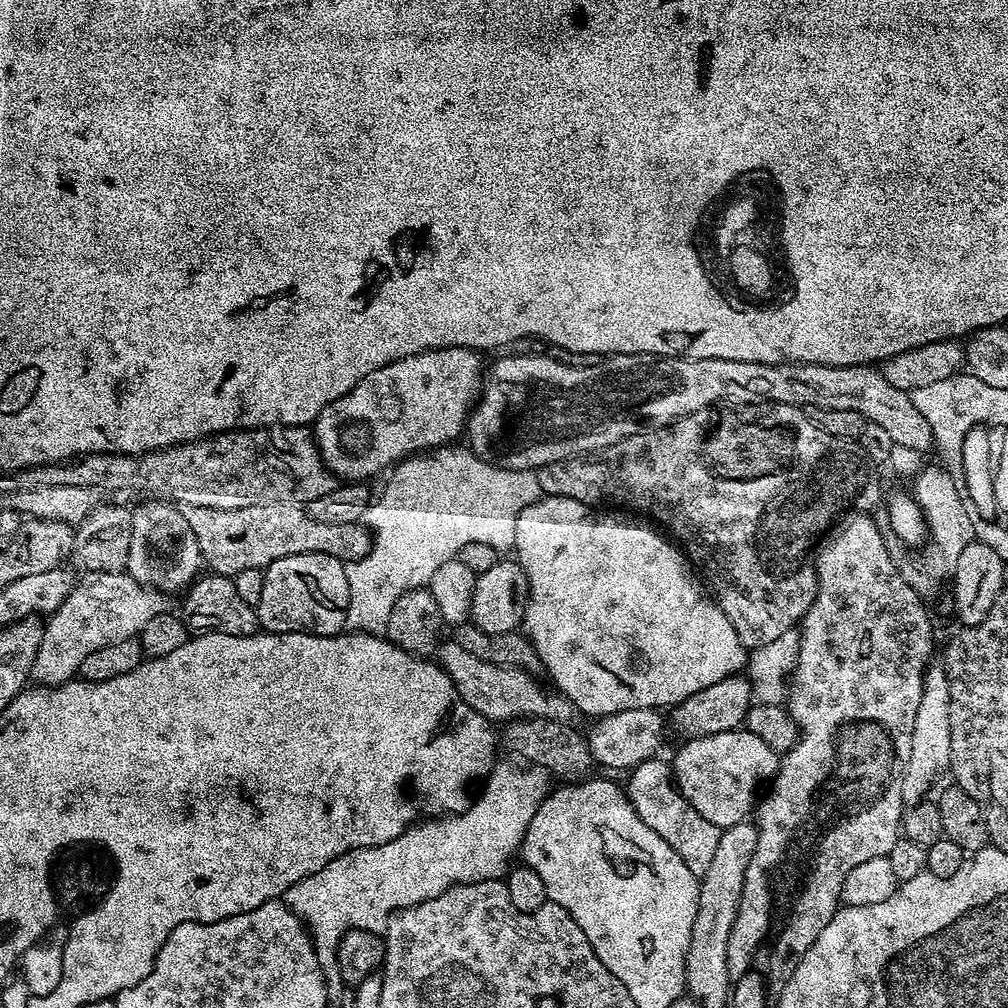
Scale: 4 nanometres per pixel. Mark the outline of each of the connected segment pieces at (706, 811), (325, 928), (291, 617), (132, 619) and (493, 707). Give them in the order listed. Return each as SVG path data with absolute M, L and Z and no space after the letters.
M747 730L694 736L683 743L676 757L671 757L670 767L674 783L686 802L690 802L706 822L714 822L714 826L722 830L745 823L753 815L762 786L780 769L778 753Z
M497 763L483 781L479 789L480 797L477 800L475 797L465 812L457 812L454 816L421 819L405 827L404 832L398 834L398 838L385 844L369 848L349 848L341 856L335 856L330 862L326 862L322 870L309 872L306 878L302 878L302 882L290 886L290 890L284 892L284 903L295 916L303 920L304 927L312 937L320 969L324 972L324 981L328 983L329 1005L336 1006L340 1000L340 991L345 991L346 988L344 977L340 974L338 946L340 939L351 928L382 934L388 928L388 920L392 913L398 908L409 908L418 902L438 898L438 894L442 894L454 884L499 880L507 873L510 867L508 859L519 853L520 843L524 841L524 835L530 826L530 818L538 814L538 806L542 806L554 784L552 773L542 766L533 764L523 767Z
M307 552L306 554L290 554L286 558L278 558L269 568L264 569L264 581L262 582L262 599L258 601L256 616L260 620L260 626L266 632L305 632L315 636L338 636L345 631L348 624L348 603L350 602L350 582L346 578L345 561L337 556L322 554L321 552Z
M84 572L77 579L66 602L58 606L47 619L44 620L44 633L42 642L38 646L38 656L34 658L31 679L40 686L55 686L65 684L79 673L86 654L91 654L101 646L110 646L110 642L122 642L139 637L142 626L154 618L154 614L169 611L169 597L159 592L157 588L148 588L140 584L134 577L123 572Z
M456 640L439 645L438 663L445 674L452 679L452 686L456 689L457 696L489 722L497 722L496 720L511 722L521 718L543 718L561 722L573 719L571 716L574 716L574 709L567 696L556 690L547 692L532 677L535 675L529 674L525 669L484 660L478 654L474 654L471 647L464 645L463 648Z

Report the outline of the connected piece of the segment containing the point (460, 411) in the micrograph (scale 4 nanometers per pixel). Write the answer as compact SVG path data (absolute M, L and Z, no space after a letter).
M433 350L395 360L368 372L366 378L359 380L345 396L324 407L314 421L314 439L320 456L334 476L344 482L364 482L369 479L367 476L376 476L383 468L391 469L397 462L423 450L439 449L455 441L452 439L459 432L461 435L470 405L478 392L478 380L476 384L470 365L444 364L444 355L443 351Z

